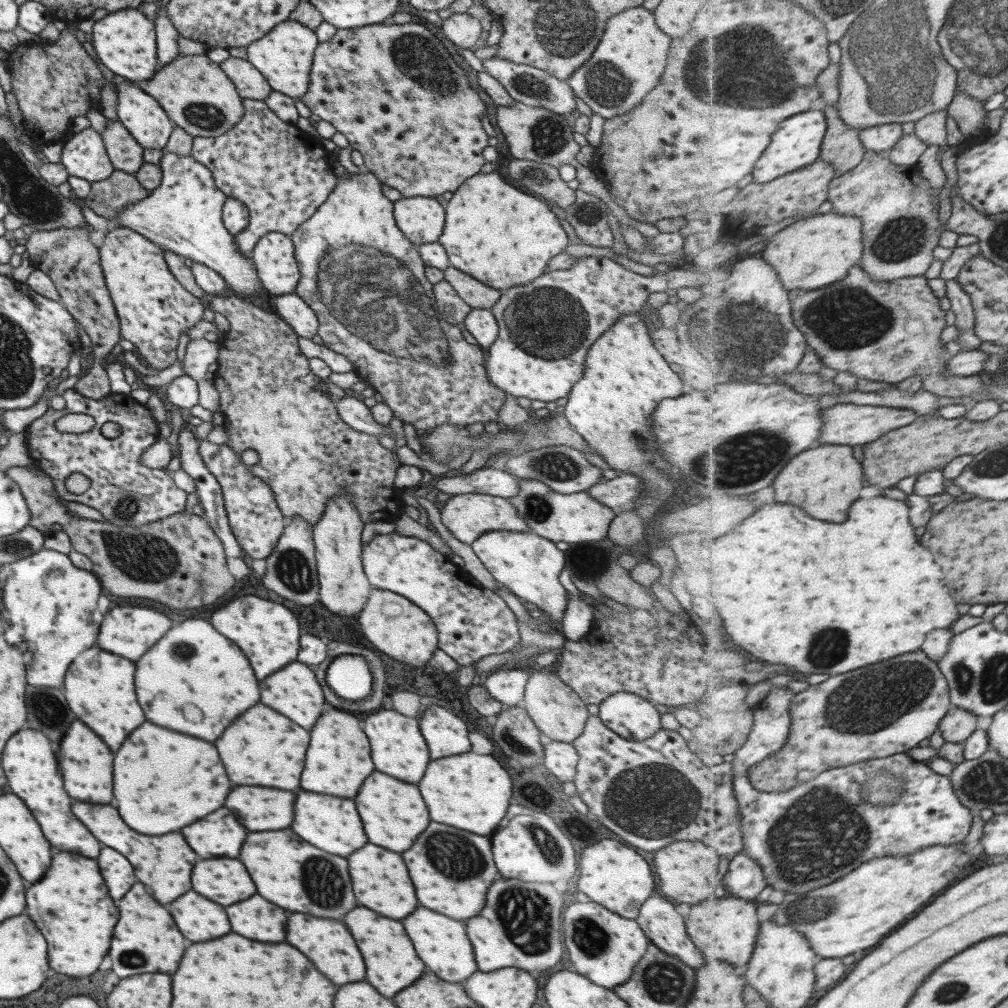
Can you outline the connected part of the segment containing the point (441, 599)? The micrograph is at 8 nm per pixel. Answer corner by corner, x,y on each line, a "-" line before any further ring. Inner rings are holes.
395,531
372,536
360,549
360,559
364,576
371,586
381,590
391,590
410,600
428,614
438,634
437,646
453,659
458,666
473,665
477,660
491,654
503,654
516,648
519,643
515,615
495,592
481,587
465,571
451,563
447,555
441,554
418,538
401,536

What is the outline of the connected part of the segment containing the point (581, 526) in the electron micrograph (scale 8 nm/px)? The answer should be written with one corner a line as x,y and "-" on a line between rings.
515,479
518,482
518,491
506,499
515,509
517,517
525,522
532,533
553,543
567,544
598,542
606,538
609,524
614,518
613,511
593,500
586,491
559,494
540,480

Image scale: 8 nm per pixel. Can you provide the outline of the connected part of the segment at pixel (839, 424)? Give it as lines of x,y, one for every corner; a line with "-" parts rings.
838,404
822,412
824,425
820,432
821,444
849,445
857,450
867,443
876,441
888,432
913,424
921,415
909,408
890,406
863,406
862,404

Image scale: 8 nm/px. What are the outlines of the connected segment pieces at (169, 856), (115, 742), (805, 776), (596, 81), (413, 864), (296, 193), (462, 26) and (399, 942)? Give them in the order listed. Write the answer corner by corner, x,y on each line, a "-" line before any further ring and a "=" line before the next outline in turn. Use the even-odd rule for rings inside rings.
75,802
75,804
71,804
71,812
103,846
117,850
119,854
123,854
129,860
137,880
149,888
151,896
159,904
173,902
177,896
181,896
183,892
189,890
189,872
191,872
191,866
197,860
197,856
185,844
181,834
173,832
167,836
141,836
137,832
131,832
131,828
127,828
121,822
115,808
109,804
=
93,646
71,662
63,682
63,696
69,710
77,716
77,720
87,724
113,752
121,746
125,736
145,720
133,692
133,670
135,666
129,660
=
922,650
871,664
869,668
847,672
847,676
829,676
829,680
823,684
817,682
817,686
809,686
795,695
792,701
790,740
782,750
752,766
750,779
755,788
762,791
786,791
832,768
908,753
939,730
952,706
950,684
946,676
938,662
=
643,5
625,9
607,20
603,36
600,37
591,56
565,82
574,96
589,107
593,116
598,115
601,119
620,116
641,103
641,98
659,83
659,78
665,69
667,50
671,40
672,38
655,26
652,11
647,10
=
429,822
425,832
417,836
413,846
401,854
409,878
415,886
415,896
419,906
431,908
453,920
475,916
483,908
487,886
495,878
499,878
491,862
489,840
490,838
485,836
475,836
471,832
463,832
445,824
-
431,866
437,866
437,870
451,870
451,872
429,872
-
453,870
461,880
453,880
=
241,100
243,117
219,137
192,137
190,156
209,170
214,186
226,197
239,200
248,208
248,223
234,237
238,251
250,259
255,243
268,232
290,235
304,223
327,198
337,184
329,163
330,153
324,150
321,138
307,135
295,124
283,122
261,100
=
452,13
447,19
442,20
440,29
449,42
458,49
470,49
475,45
481,35
479,20
467,13
=
355,906
353,910
349,910
345,914
345,926
351,932
363,962
365,962
365,980
385,998
395,996
399,990
403,990
405,986
409,986
411,982
415,982
425,966
423,962
415,956
415,950
407,938
407,934
403,932
401,924
395,920
387,920
363,906

